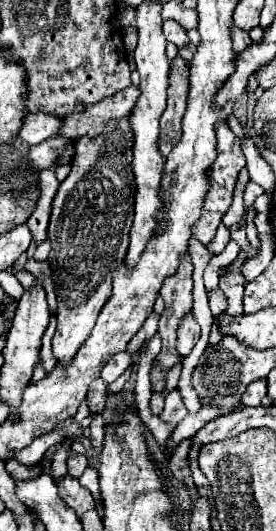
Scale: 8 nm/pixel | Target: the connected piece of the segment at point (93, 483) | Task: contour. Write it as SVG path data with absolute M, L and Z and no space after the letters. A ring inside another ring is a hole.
M87 467L85 473L79 477L79 481L81 481L81 485L85 485L89 491L93 491L95 501L97 501L97 511L99 511L99 515L101 515L101 507L99 507L99 503L101 503L101 491L99 491L99 475L97 475L97 471L95 471L93 467Z

